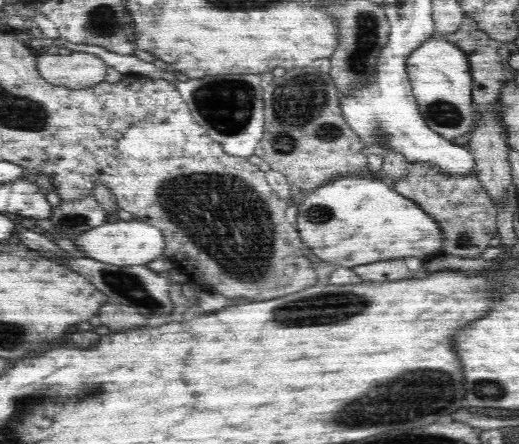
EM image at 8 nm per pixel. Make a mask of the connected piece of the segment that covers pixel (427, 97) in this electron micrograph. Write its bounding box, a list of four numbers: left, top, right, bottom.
[406,34,474,141]

